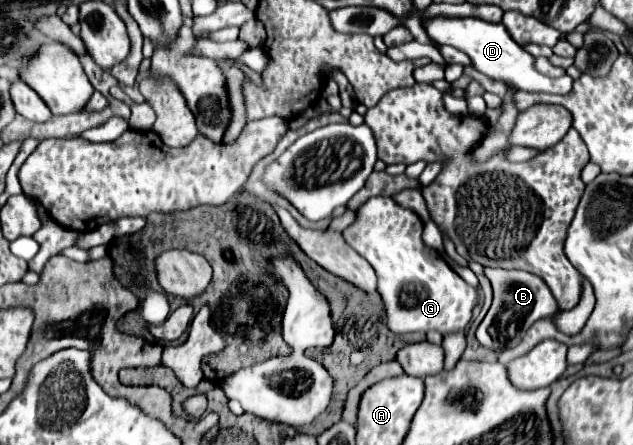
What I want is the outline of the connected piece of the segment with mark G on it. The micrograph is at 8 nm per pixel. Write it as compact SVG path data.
M372 197L356 211L356 221L344 231L344 239L374 267L378 275L378 293L382 295L388 329L392 333L440 331L442 335L446 335L464 331L468 327L472 319L472 309L478 301L478 291L462 277L458 277L438 251L424 245L422 221L414 211L398 205L392 197Z

